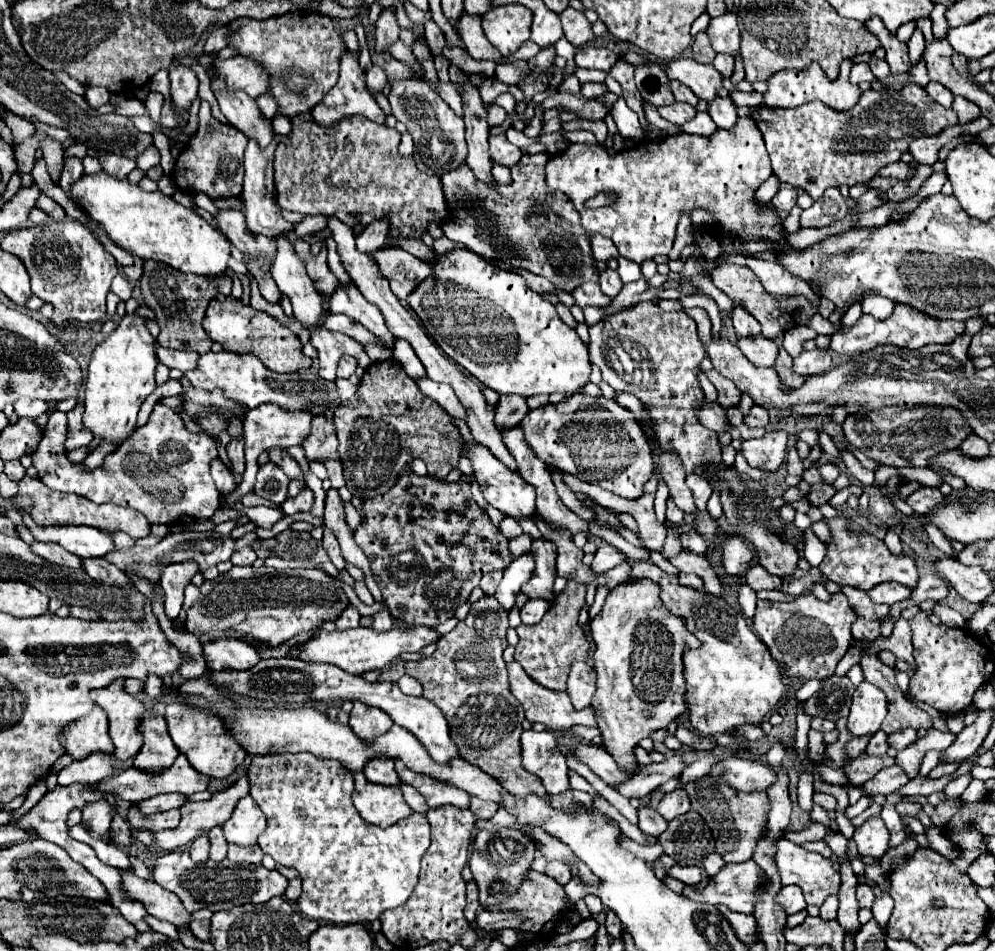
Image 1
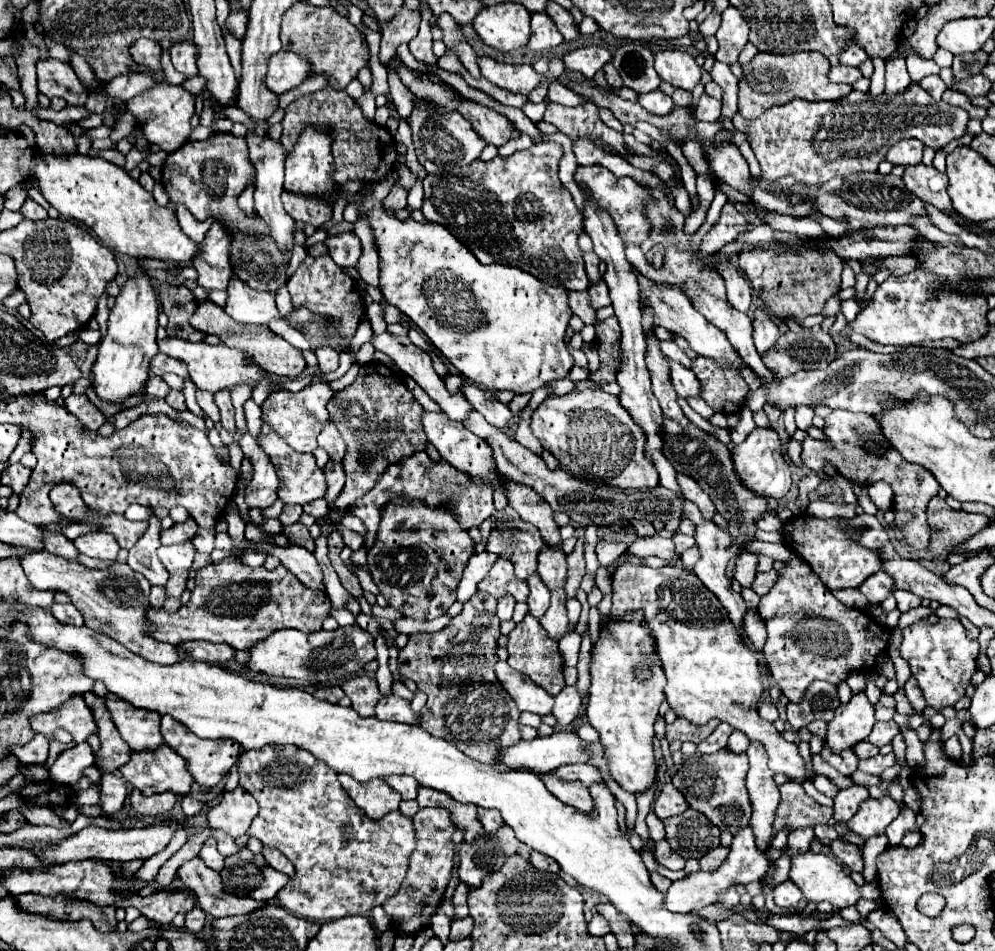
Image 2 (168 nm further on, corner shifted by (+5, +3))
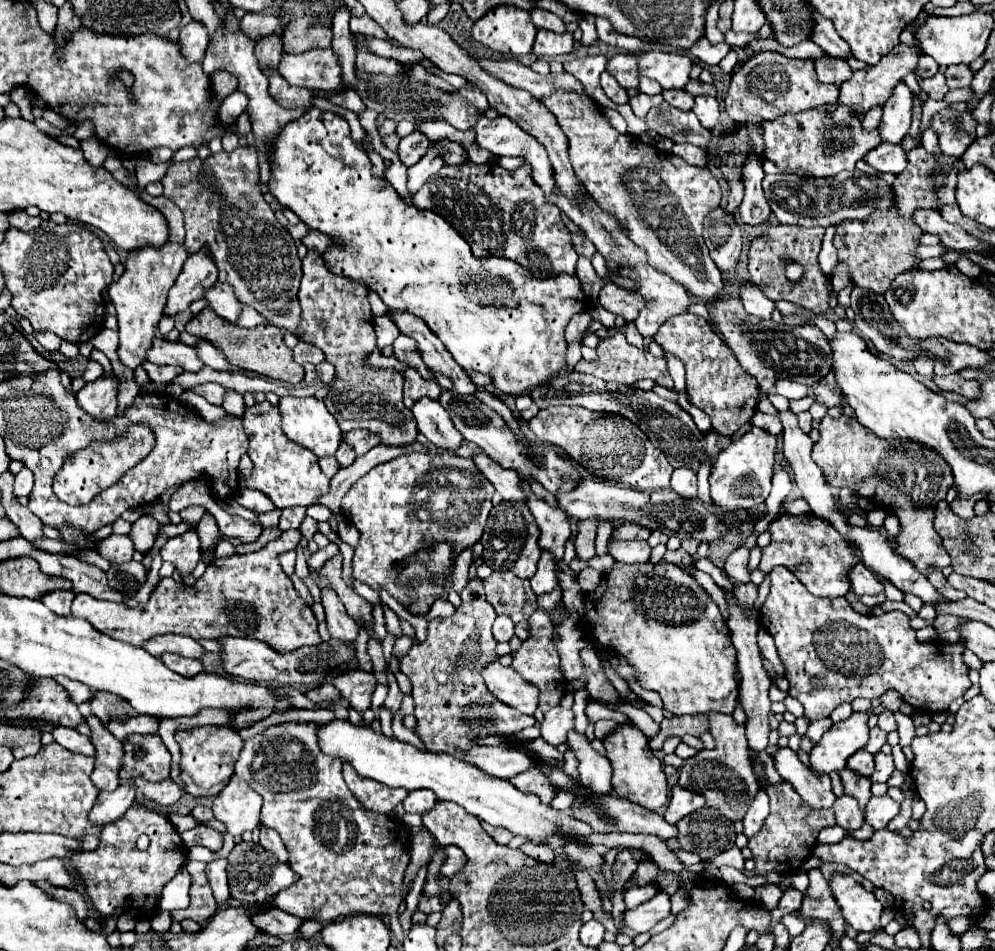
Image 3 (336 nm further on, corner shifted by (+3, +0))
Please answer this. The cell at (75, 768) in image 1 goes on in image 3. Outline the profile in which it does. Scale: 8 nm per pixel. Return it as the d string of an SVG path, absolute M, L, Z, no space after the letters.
M56 727L54 731L54 739L56 743L60 743L62 747L66 747L72 753L82 753L82 755L94 755L94 745L88 737L80 735L76 729L68 729L68 727Z

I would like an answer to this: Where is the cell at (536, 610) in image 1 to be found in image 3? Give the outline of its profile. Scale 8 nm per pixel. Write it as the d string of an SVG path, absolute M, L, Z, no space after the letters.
M542 553L540 561L538 561L538 571L530 579L530 583L532 583L532 591L536 595L546 595L546 593L550 593L552 589L558 587L556 571L554 571L554 561L552 561L550 553Z

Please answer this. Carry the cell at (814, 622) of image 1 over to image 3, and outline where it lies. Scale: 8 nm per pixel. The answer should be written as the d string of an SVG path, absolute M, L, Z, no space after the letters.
M774 567L770 577L770 595L760 609L762 625L776 641L778 657L786 669L784 677L790 681L788 695L804 705L804 717L812 721L828 717L844 701L850 703L856 697L874 699L890 687L898 689L902 699L914 709L920 709L922 713L938 713L948 711L948 705L962 697L970 687L970 667L962 659L966 651L964 639L958 643L920 643L916 639L916 631L910 627L910 621L902 611L890 611L882 617L862 615L852 609L846 597L814 597L786 567Z

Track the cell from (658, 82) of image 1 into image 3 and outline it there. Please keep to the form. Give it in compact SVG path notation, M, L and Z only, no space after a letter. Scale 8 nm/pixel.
M620 53L608 61L606 71L624 89L638 89L638 53Z

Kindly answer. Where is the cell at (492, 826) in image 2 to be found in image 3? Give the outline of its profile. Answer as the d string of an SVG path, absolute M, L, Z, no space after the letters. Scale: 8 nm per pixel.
M488 827L488 833L492 835L492 839L496 839L502 845L508 845L512 841L512 837L514 837L508 829L498 829L498 827Z

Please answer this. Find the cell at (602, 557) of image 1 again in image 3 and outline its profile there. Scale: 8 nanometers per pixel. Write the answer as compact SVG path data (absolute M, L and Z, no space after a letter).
M622 523L618 525L612 535L610 541L646 541L650 537L650 531L646 527L640 525L632 525L632 523Z

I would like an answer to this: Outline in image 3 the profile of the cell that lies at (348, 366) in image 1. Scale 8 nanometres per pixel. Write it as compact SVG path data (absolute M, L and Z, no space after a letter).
M322 361L316 365L316 373L318 373L318 379L324 381L324 383L330 383L334 379L334 365L330 365L328 361Z

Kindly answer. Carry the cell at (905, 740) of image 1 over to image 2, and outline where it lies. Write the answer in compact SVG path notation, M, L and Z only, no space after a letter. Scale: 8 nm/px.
M890 720L890 722L876 722L872 734L868 736L868 742L872 742L874 746L880 748L880 746L888 744L898 732L900 732L900 730L898 730L898 726L896 726L894 720Z

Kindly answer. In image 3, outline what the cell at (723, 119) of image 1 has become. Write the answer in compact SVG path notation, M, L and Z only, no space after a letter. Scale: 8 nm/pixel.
M696 97L696 105L692 109L696 113L696 117L702 121L702 125L706 125L706 129L714 129L718 125L718 117L720 117L720 103L714 97Z

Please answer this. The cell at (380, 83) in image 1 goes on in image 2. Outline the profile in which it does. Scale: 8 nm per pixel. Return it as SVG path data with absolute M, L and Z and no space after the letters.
M404 4L398 10L398 14L388 22L388 26L382 26L382 46L380 46L380 62L386 62L396 54L396 46L412 40L418 34L420 26L420 12L408 10Z

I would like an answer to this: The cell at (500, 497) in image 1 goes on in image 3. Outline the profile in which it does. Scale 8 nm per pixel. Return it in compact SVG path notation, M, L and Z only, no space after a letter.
M422 397L412 407L414 419L418 423L418 431L434 443L442 451L456 451L464 443L464 437L458 433L458 429L452 425L452 419L448 417L446 409L428 397Z

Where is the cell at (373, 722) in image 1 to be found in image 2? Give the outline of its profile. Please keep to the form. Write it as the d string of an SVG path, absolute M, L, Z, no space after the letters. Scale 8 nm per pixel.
M356 676L350 680L344 680L342 684L344 694L352 700L352 708L360 714L360 716L372 716L374 714L374 706L380 700L380 692L378 692L378 684L374 678L368 676Z

